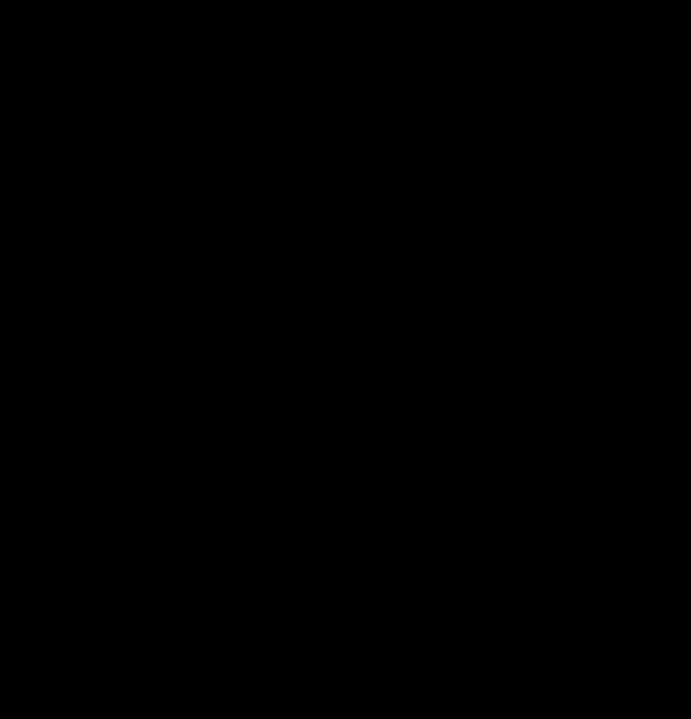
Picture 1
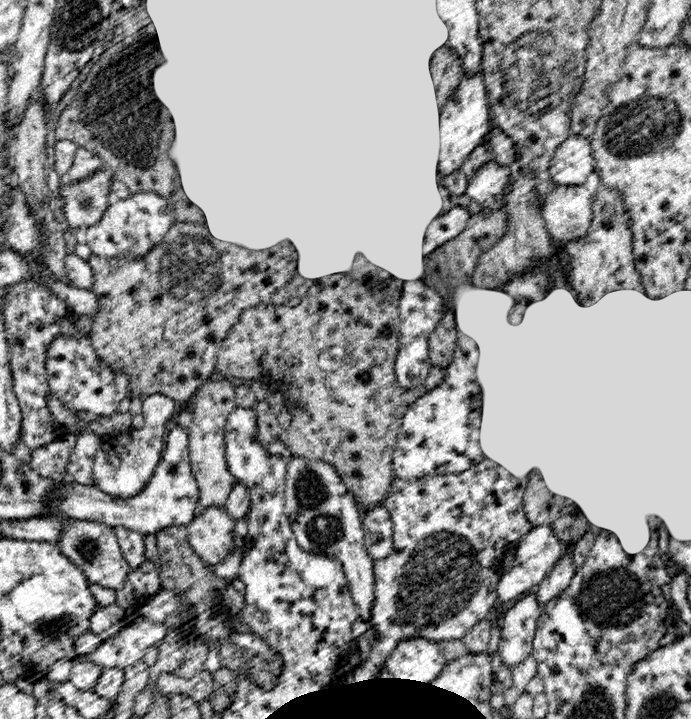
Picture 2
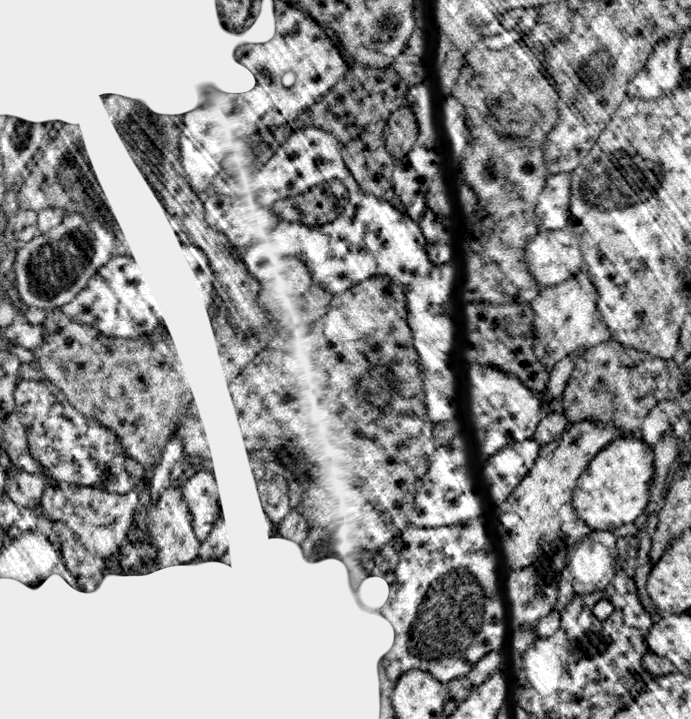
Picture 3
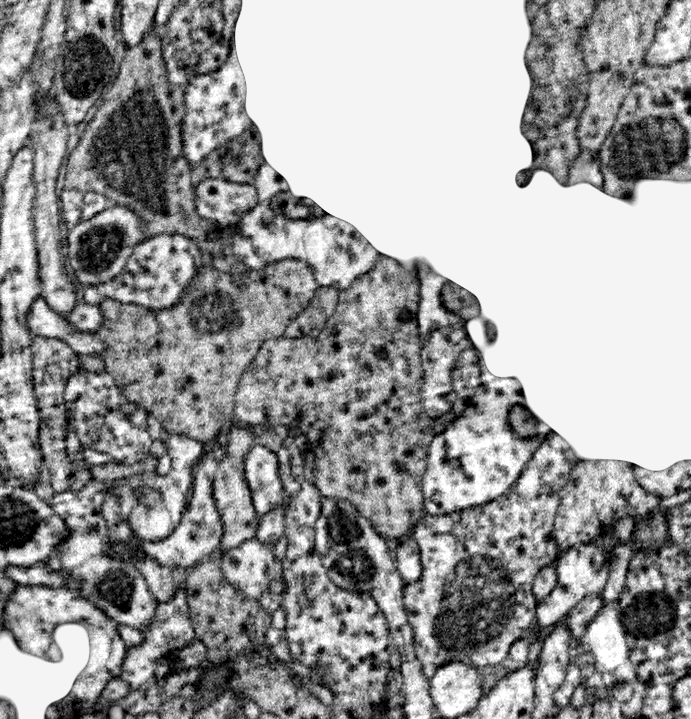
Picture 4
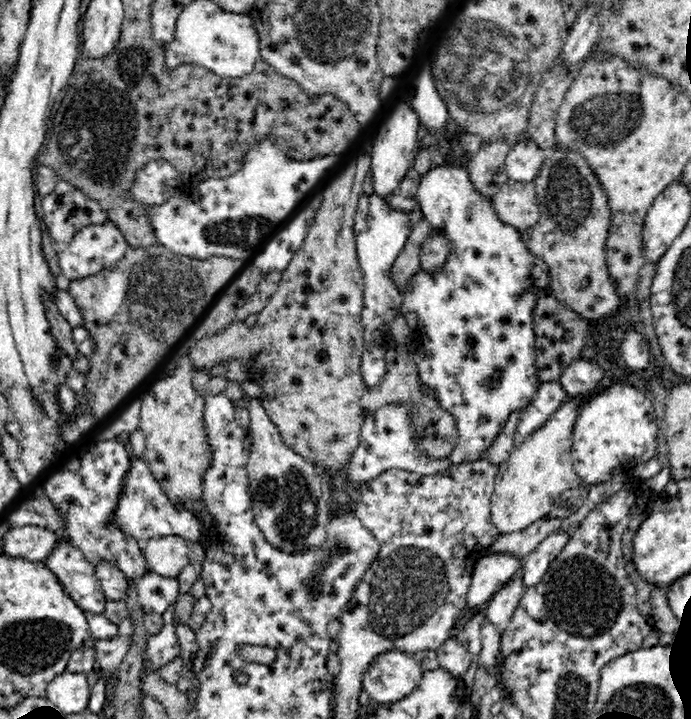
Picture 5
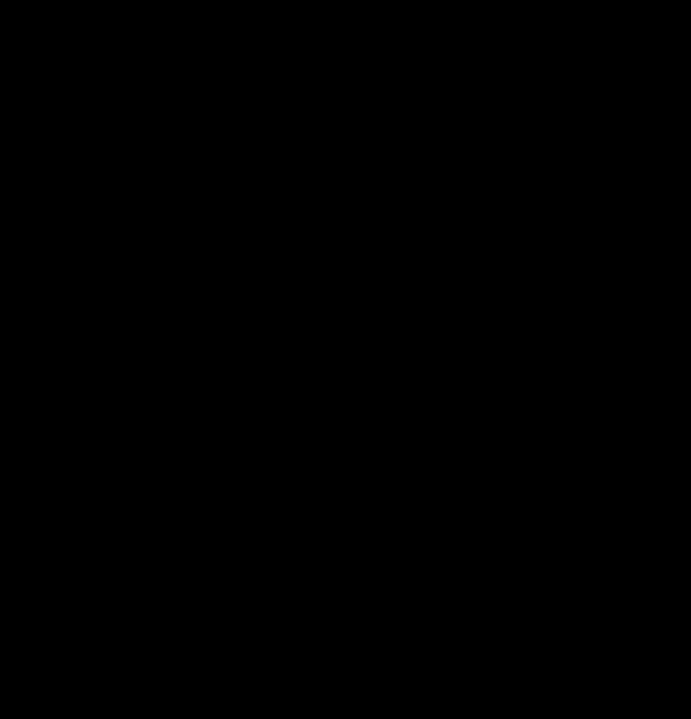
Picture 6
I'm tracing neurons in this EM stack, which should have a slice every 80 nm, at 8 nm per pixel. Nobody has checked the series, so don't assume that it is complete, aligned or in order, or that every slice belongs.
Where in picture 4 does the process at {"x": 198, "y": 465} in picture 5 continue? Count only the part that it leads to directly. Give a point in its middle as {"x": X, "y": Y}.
{"x": 231, "y": 492}

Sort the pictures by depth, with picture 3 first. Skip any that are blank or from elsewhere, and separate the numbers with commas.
3, 4, 2, 5

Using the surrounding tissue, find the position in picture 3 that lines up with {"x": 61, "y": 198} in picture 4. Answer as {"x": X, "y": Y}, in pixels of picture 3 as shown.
{"x": 20, "y": 214}

